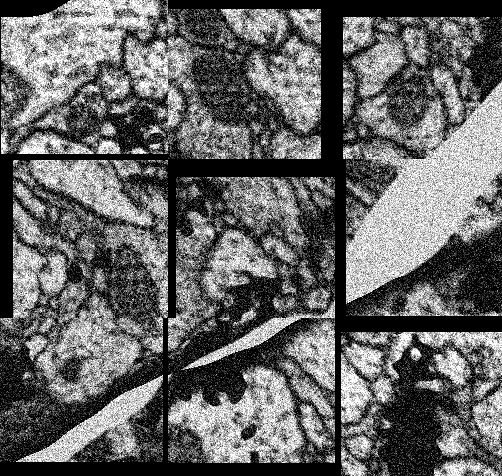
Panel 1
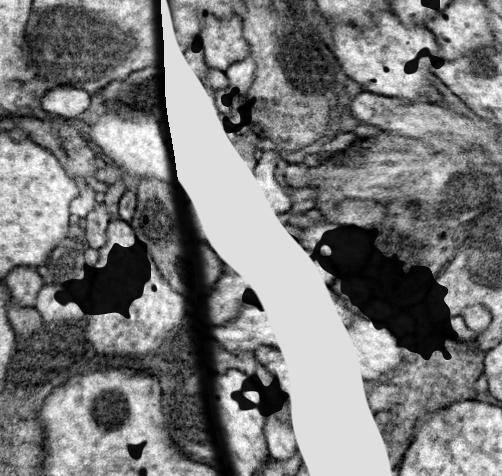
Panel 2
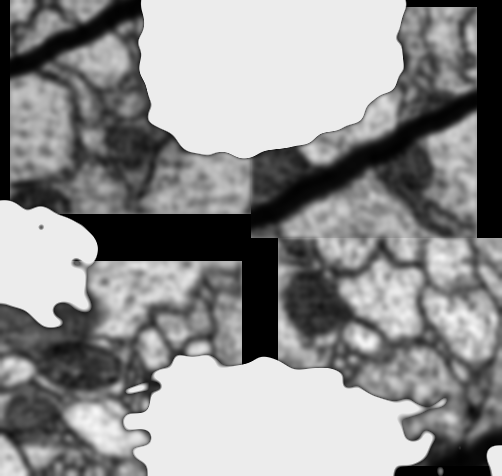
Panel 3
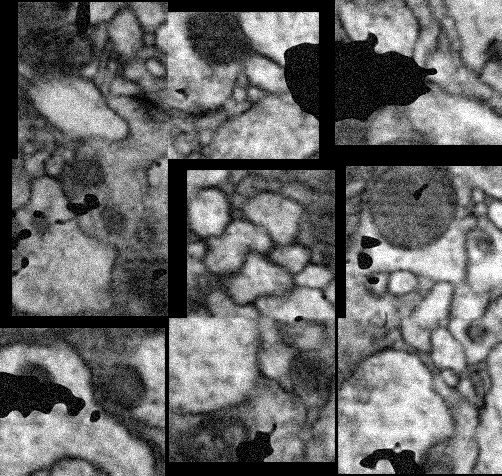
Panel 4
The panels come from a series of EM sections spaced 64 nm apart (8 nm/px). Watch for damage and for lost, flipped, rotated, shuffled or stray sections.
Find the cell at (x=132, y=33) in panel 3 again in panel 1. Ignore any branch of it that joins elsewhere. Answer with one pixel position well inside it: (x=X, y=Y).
(x=365, y=360)

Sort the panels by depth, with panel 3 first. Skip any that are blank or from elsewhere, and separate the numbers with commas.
3, 4, 2, 1

